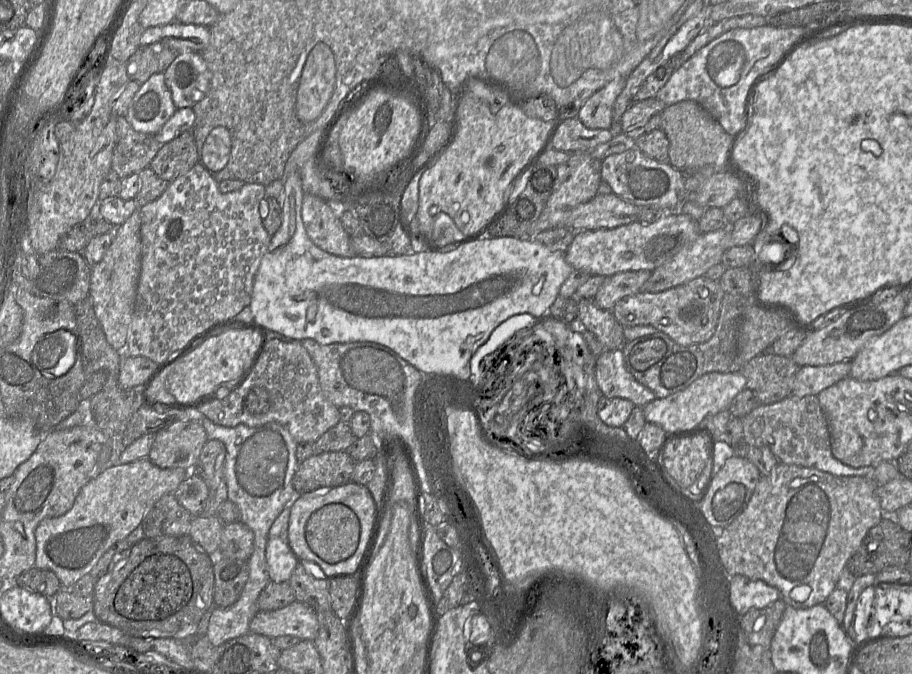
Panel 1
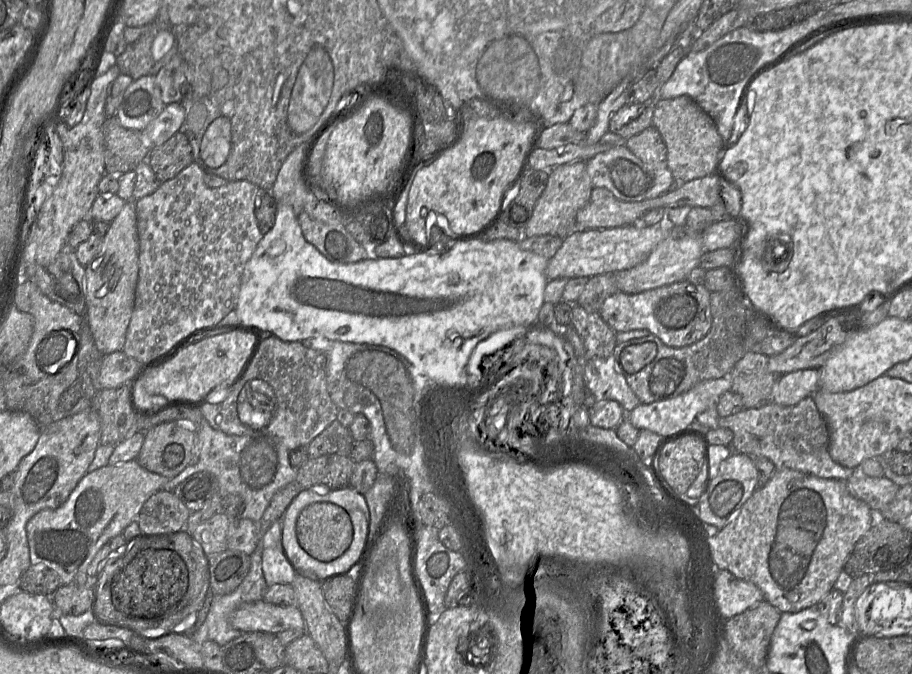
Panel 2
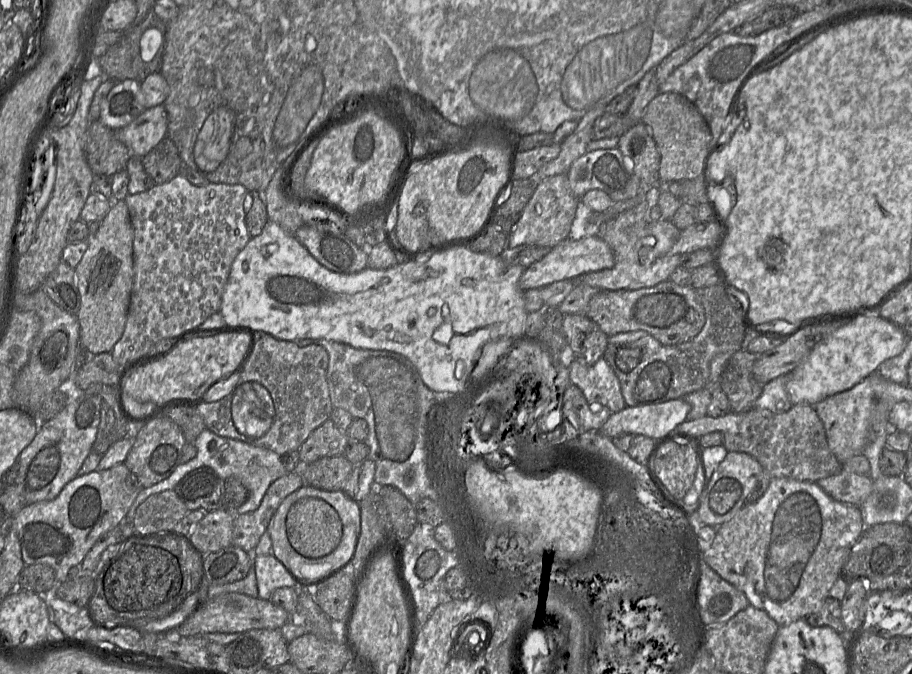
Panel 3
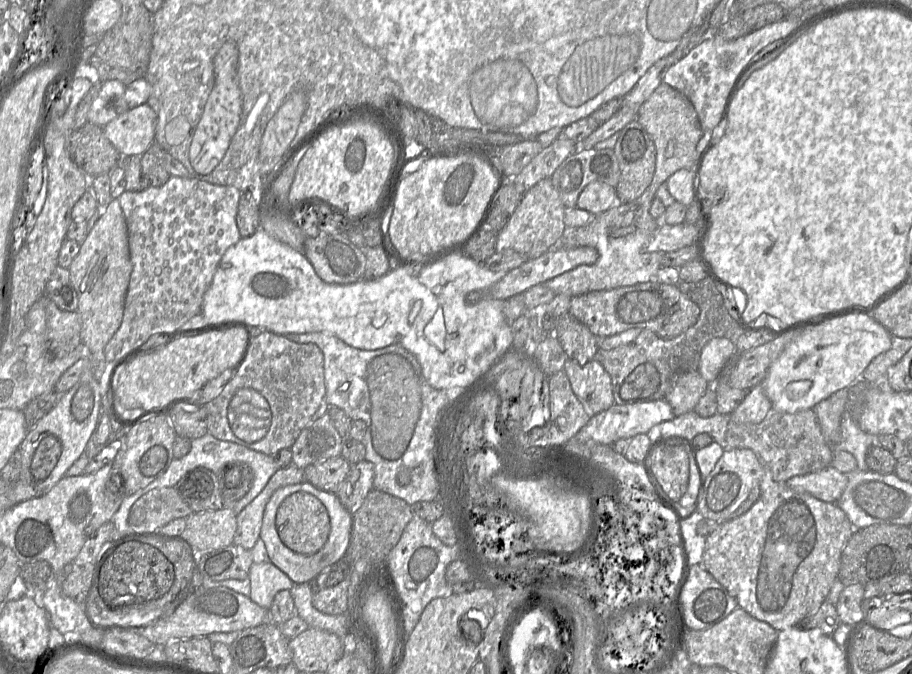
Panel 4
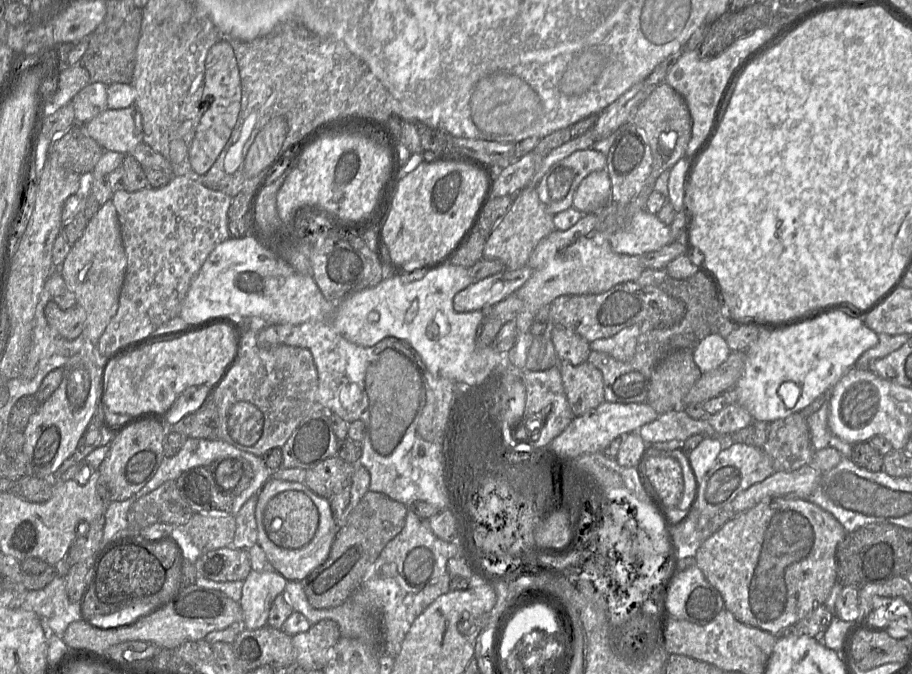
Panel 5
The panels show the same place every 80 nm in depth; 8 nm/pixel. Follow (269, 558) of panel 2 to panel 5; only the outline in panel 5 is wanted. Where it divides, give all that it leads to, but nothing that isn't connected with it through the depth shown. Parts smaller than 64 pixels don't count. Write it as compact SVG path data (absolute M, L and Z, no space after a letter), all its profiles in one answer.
M251 570L243 581L241 598L238 601L242 611L242 624L245 629L259 629L267 625L268 613L276 596L283 593L287 579L277 571L256 572Z

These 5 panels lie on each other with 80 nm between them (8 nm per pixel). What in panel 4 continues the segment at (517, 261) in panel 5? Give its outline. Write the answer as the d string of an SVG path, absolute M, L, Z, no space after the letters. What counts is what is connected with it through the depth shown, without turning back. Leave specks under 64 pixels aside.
M550 178L539 181L524 193L508 223L498 233L496 253L513 250L524 255L527 260L531 260L548 252L566 229L565 210L566 207Z

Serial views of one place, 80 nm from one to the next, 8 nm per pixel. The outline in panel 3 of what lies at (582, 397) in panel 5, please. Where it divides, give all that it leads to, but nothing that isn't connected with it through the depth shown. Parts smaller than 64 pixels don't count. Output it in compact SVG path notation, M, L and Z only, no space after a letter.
M602 357L594 364L574 359L568 367L569 379L584 394L590 404L600 404L612 413L626 407L619 379Z

